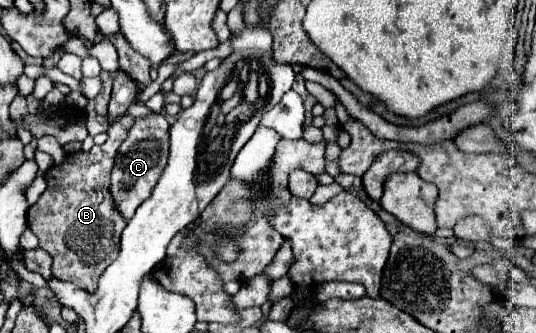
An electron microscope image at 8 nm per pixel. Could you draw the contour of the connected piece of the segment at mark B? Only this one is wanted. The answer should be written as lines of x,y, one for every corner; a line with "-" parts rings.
131,115
123,117
109,127
109,139
103,145
95,145
89,153
67,155
65,165
51,167
45,173
45,193
27,213
29,229
39,237
39,247
53,257
53,275
89,293
95,293
101,273
119,255
119,237
127,221
111,205
111,193
107,193
107,189
117,149
133,123
135,119

